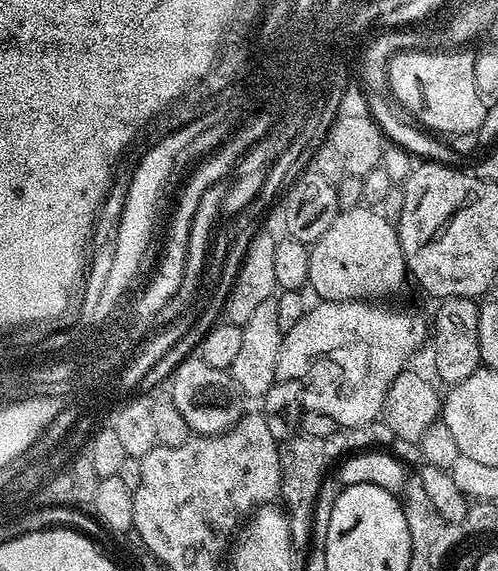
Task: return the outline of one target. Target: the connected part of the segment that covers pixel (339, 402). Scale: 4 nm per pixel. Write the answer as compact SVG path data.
M345 299L328 303L315 302L282 336L275 373L278 379L296 381L302 387L302 406L307 411L324 413L338 423L339 428L365 425L382 415L386 394L401 371L407 370L410 358L418 346L428 339L428 323L410 311L385 307L382 301Z

